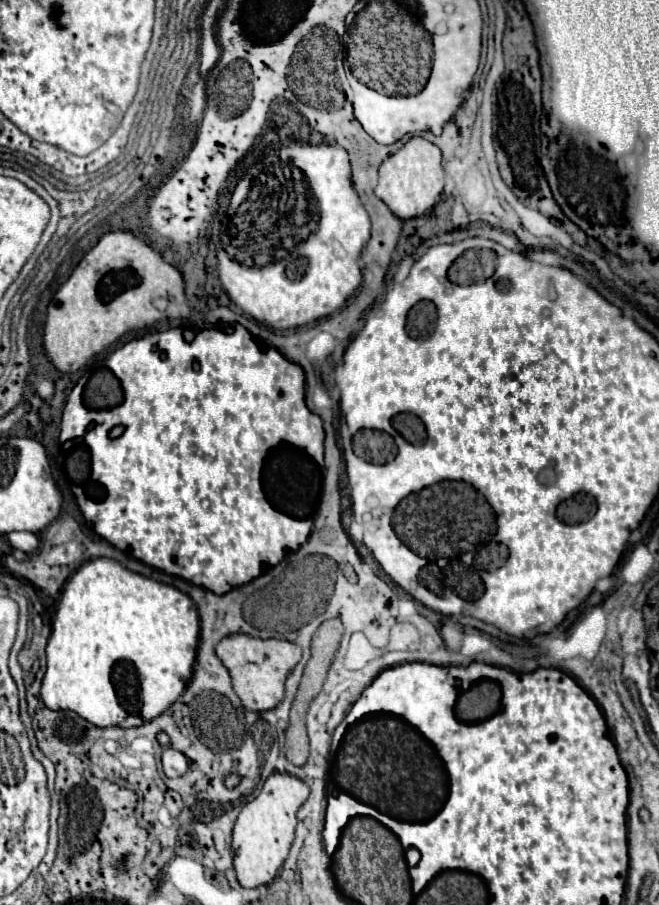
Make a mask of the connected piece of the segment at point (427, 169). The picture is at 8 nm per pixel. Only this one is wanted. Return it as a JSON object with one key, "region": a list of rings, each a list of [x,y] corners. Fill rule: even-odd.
{"region":[[[412,137],[398,153],[390,155],[382,163],[380,181],[376,185],[376,197],[380,197],[398,219],[406,221],[430,211],[440,201],[442,189],[444,169],[440,149],[422,137]]]}

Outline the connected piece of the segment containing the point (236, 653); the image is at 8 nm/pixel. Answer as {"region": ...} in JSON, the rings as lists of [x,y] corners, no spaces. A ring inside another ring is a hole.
{"region":[[[228,635],[218,647],[216,655],[230,671],[234,693],[240,697],[248,711],[270,711],[284,699],[284,681],[302,657],[302,649],[296,643],[280,639],[258,639],[250,635]]]}

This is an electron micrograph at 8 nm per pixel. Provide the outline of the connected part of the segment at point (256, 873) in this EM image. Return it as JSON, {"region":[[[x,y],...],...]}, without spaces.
{"region":[[[272,773],[256,799],[246,803],[238,815],[232,835],[234,849],[234,869],[242,887],[268,885],[278,877],[282,863],[288,857],[290,845],[294,841],[294,829],[298,824],[298,809],[308,799],[310,789],[298,777],[288,773]]]}

